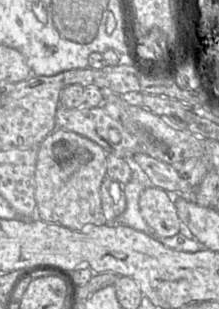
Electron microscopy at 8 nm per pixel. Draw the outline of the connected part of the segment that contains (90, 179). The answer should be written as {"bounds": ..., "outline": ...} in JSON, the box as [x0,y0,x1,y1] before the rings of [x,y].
{"bounds":[35,128,106,230],"outline":[[[56,128],[38,147],[35,170],[35,217],[72,230],[106,224],[100,195],[104,177],[106,177],[106,152],[86,137]]]}

